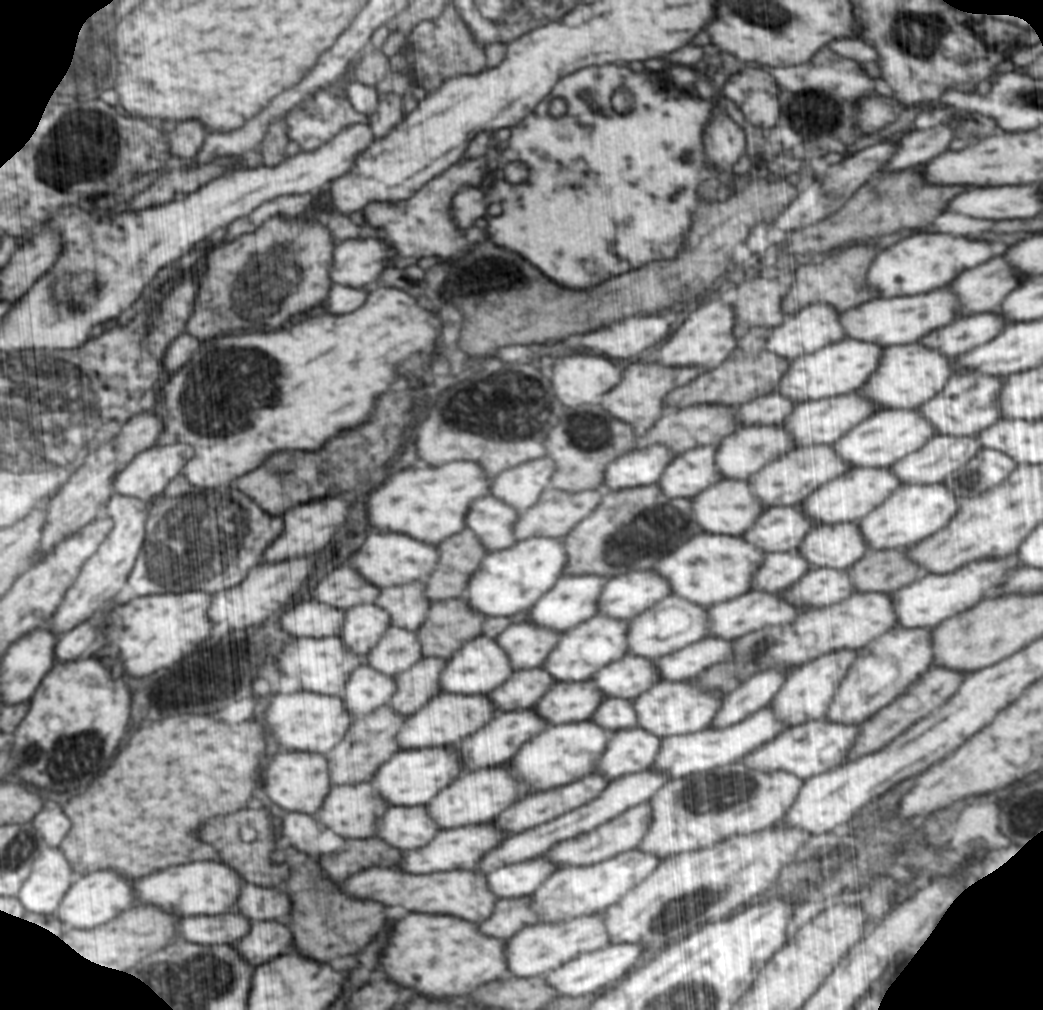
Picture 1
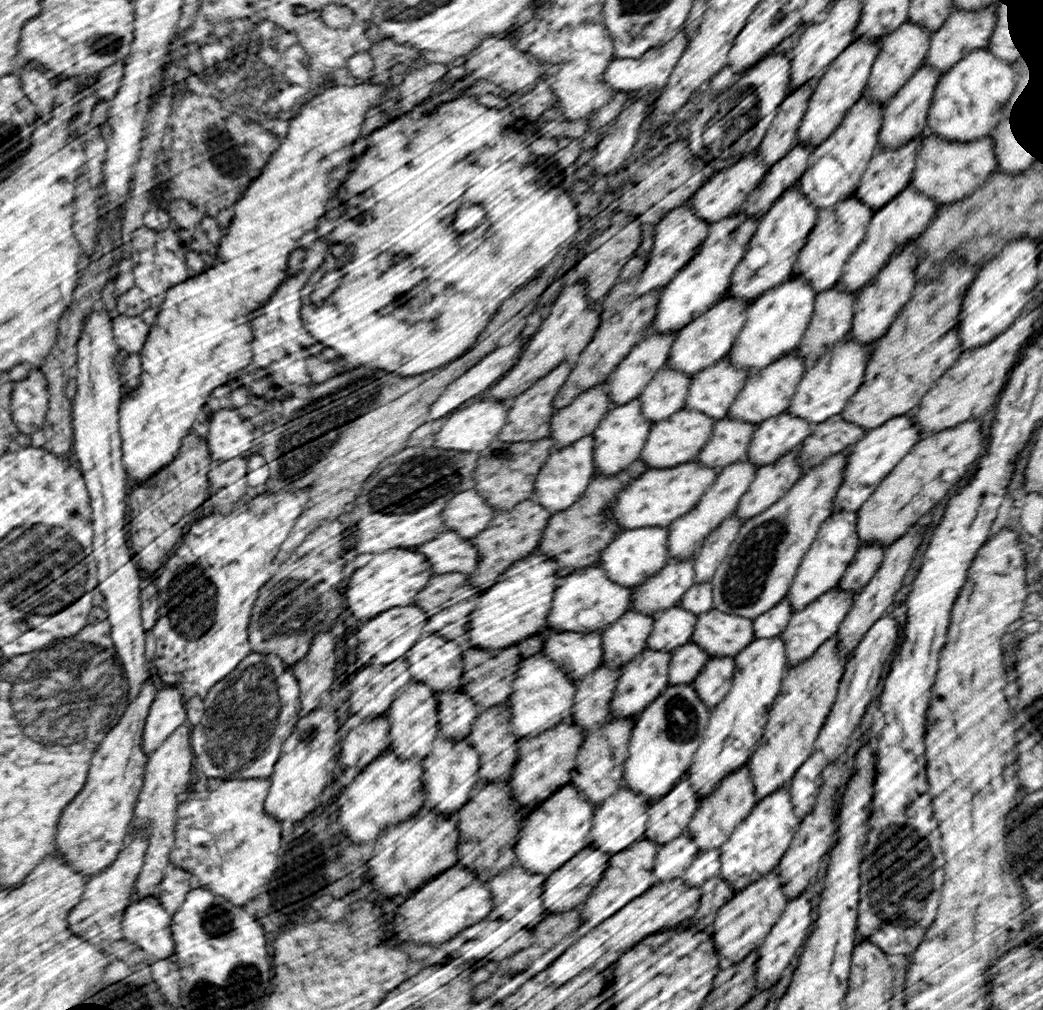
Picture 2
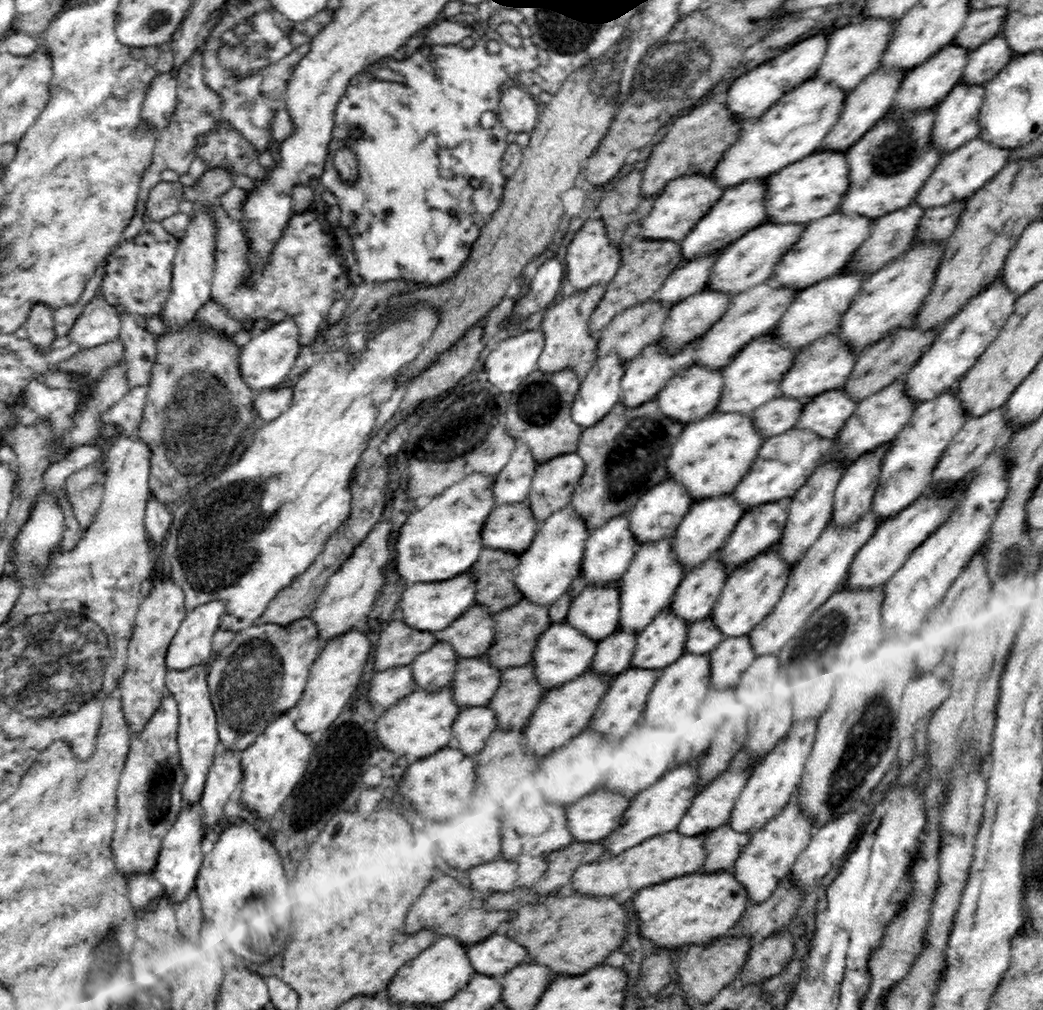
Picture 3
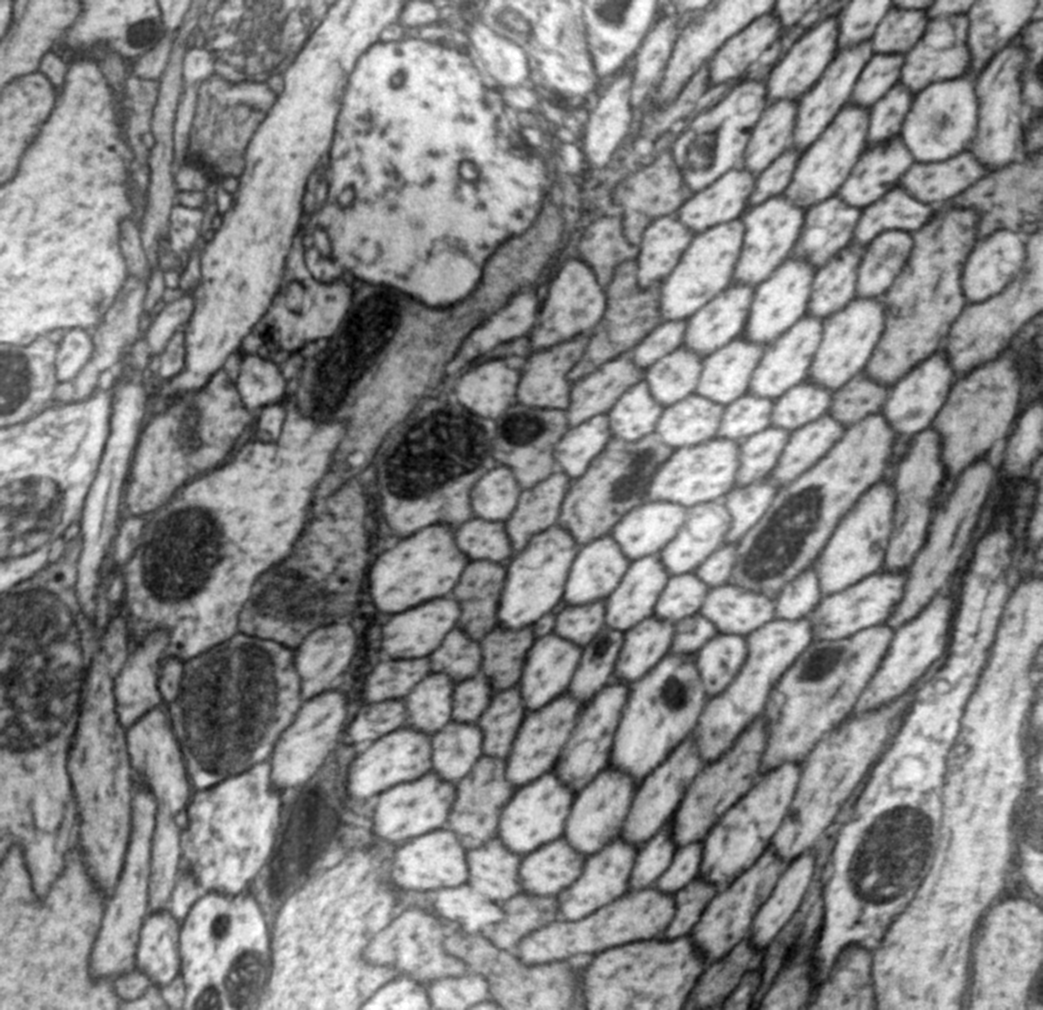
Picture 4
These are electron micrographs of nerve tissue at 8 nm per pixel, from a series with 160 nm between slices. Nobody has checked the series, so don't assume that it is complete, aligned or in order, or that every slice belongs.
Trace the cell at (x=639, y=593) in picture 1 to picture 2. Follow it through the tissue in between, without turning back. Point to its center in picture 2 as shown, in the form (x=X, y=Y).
(x=637, y=554)

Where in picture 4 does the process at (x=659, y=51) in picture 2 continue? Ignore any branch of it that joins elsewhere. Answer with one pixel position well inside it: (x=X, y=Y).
(x=648, y=68)

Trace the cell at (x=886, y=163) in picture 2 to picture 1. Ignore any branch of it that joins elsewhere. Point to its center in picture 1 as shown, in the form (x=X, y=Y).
(x=1042, y=393)

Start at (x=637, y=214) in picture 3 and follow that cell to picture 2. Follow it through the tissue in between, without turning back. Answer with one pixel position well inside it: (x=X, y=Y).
(x=604, y=258)

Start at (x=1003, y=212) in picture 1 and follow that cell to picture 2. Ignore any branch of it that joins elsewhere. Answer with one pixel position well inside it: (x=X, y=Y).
(x=771, y=21)

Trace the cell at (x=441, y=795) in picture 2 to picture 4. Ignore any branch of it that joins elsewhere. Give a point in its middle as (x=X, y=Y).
(x=458, y=747)

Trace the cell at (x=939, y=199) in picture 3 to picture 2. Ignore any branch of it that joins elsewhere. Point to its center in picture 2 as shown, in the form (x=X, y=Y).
(x=908, y=214)

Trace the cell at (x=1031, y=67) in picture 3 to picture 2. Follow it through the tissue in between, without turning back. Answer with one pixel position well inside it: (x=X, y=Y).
(x=970, y=97)

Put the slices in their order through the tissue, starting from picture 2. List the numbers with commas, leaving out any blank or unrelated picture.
2, 4, 1, 3

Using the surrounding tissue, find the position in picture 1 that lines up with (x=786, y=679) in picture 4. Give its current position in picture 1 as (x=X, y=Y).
(x=665, y=798)

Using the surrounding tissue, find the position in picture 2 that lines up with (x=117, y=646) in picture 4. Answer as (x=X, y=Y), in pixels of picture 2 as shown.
(x=161, y=671)

